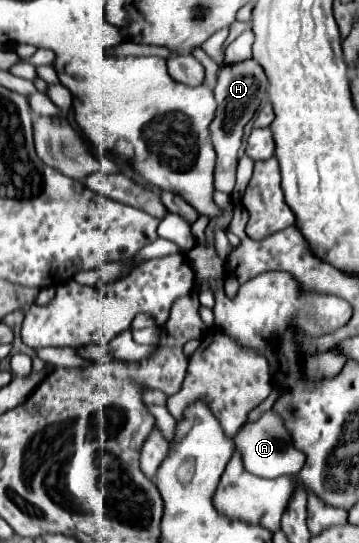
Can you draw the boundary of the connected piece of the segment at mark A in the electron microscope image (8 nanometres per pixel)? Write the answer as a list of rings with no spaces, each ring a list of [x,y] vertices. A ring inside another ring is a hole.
[[[272,410],[264,412],[258,422],[244,424],[240,432],[236,434],[234,442],[236,442],[236,448],[242,452],[244,468],[250,474],[256,474],[262,478],[278,478],[284,474],[296,474],[304,464],[304,454],[292,446],[290,434],[284,428],[282,418],[278,418],[278,414],[274,414]]]

